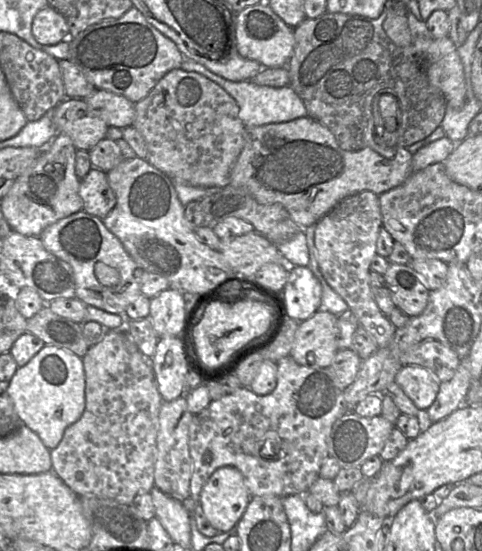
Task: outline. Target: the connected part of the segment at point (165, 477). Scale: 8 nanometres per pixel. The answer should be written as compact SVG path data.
M185 396L170 402L162 401L156 437L154 486L179 501L184 501L190 497L190 479L193 472L193 461L189 451L189 426L192 417L193 414L188 409Z

